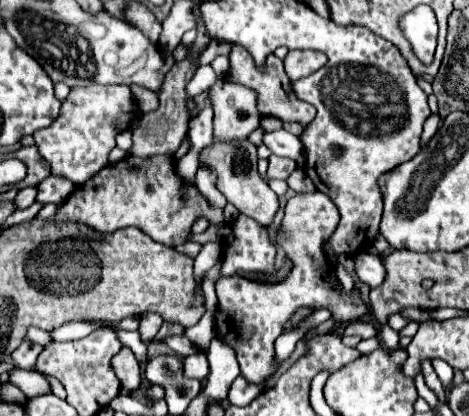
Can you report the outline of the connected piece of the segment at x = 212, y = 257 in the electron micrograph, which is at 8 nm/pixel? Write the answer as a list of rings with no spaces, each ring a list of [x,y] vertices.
[[[210,242],[202,247],[200,253],[194,258],[194,276],[198,287],[202,283],[202,275],[210,270],[221,255],[221,247],[217,242]]]

